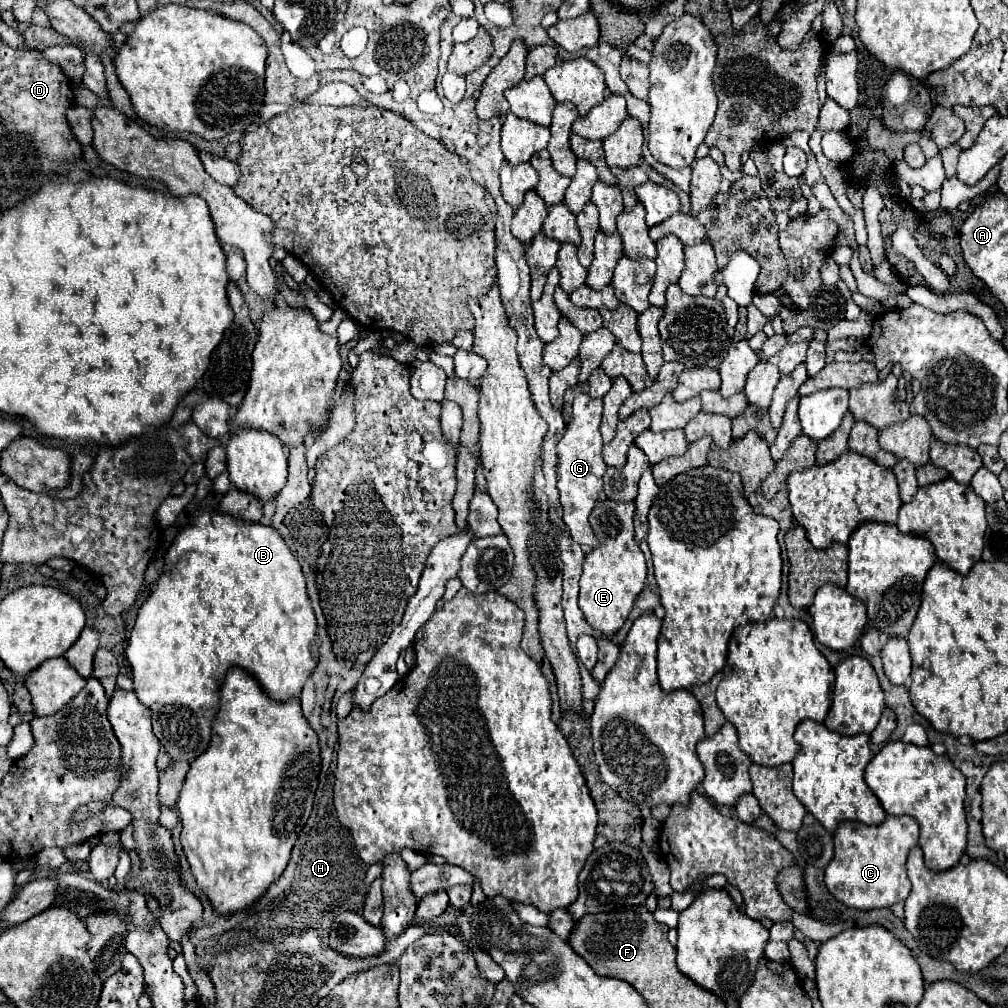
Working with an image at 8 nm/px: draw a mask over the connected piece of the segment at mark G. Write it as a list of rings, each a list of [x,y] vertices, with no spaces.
[[[576,396],[572,422],[568,424],[562,440],[558,442],[558,490],[560,504],[564,508],[564,522],[570,530],[574,542],[596,548],[598,540],[590,528],[590,512],[602,494],[602,476],[606,464],[602,460],[602,435],[600,424],[602,417],[602,400],[592,400],[590,396]]]

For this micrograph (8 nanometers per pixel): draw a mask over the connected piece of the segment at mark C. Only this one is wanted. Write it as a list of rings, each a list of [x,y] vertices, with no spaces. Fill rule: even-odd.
[[[888,816],[880,826],[864,826],[860,822],[844,822],[834,832],[836,854],[826,866],[824,884],[830,894],[856,910],[874,910],[874,908],[890,908],[896,902],[904,902],[910,894],[910,880],[906,876],[906,856],[918,846],[918,822],[910,816]]]

